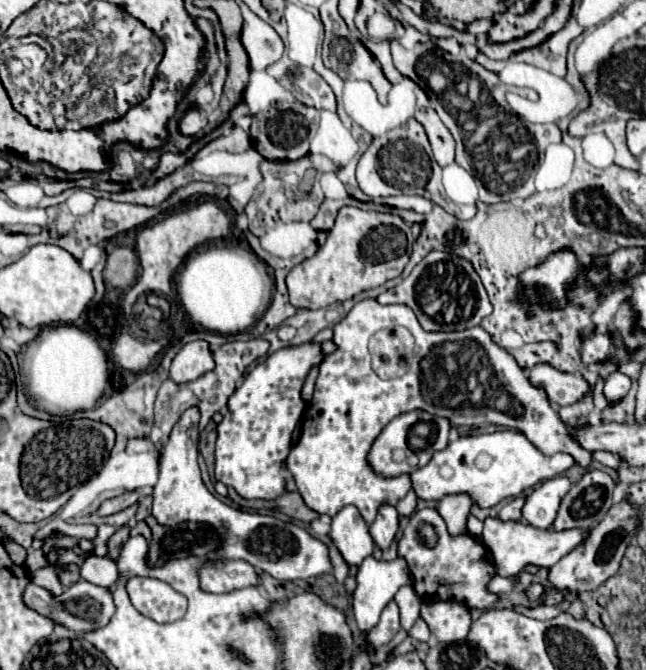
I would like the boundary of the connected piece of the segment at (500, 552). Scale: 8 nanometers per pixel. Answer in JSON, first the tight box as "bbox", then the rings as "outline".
{"bbox":[484,519,588,577],"outline":[[[486,519],[484,521],[484,543],[494,555],[496,573],[500,577],[512,577],[520,573],[526,565],[540,565],[540,567],[552,567],[556,561],[560,561],[564,555],[568,555],[576,545],[582,545],[588,539],[588,529],[570,529],[570,531],[542,531],[532,529],[520,523],[504,523],[500,519]]]}

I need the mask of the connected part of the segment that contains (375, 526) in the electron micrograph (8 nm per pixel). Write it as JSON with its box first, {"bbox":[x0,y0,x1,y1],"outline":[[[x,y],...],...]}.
{"bbox":[370,505,398,551],"outline":[[[382,505],[376,521],[370,525],[370,535],[376,543],[376,547],[380,547],[382,551],[388,549],[390,543],[394,541],[396,533],[398,533],[398,513],[392,505]]]}

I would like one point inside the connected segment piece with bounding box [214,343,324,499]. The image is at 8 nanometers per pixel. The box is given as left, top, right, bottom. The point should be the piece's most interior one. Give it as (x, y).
(254, 437)

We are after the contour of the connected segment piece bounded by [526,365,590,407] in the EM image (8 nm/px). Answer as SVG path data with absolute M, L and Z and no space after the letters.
M536 365L532 369L526 369L526 375L534 385L542 387L548 393L548 399L554 407L578 403L590 391L586 379L574 377L572 373L560 373L550 365Z

